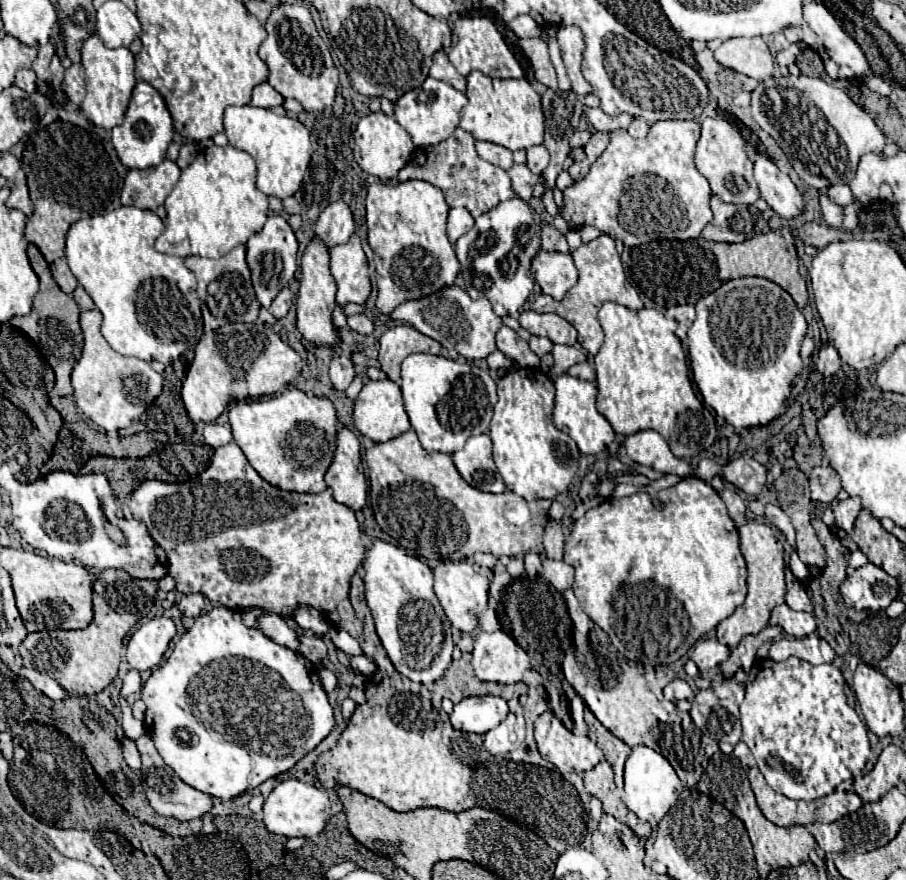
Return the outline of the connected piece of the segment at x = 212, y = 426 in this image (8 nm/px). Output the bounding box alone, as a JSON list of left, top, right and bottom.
[204,422,232,448]

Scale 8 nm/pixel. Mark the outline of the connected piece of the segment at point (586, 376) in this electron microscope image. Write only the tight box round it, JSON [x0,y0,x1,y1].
[568,362,596,382]

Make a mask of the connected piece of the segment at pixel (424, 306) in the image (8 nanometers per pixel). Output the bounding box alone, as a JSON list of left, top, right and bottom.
[390,286,502,362]

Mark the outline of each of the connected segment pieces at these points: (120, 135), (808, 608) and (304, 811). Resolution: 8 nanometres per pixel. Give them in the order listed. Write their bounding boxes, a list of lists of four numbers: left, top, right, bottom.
[[112,82,174,168],[786,582,814,614],[264,780,332,838]]

